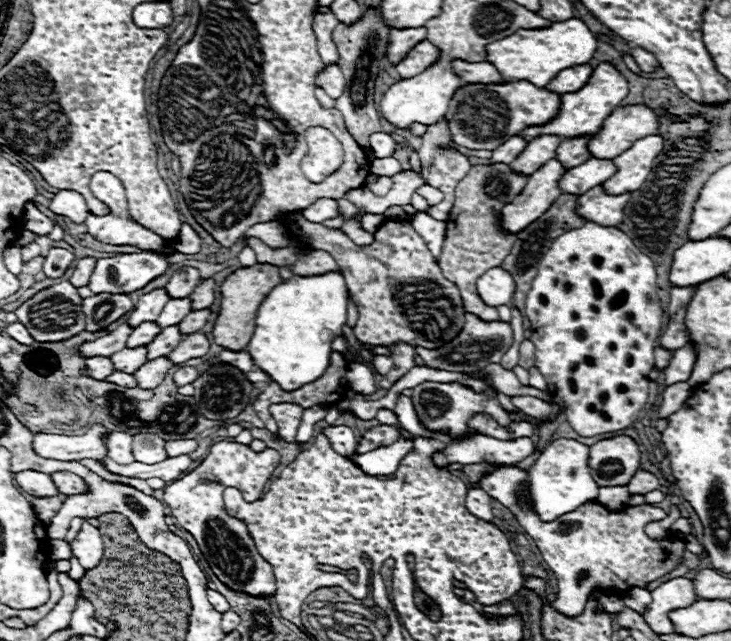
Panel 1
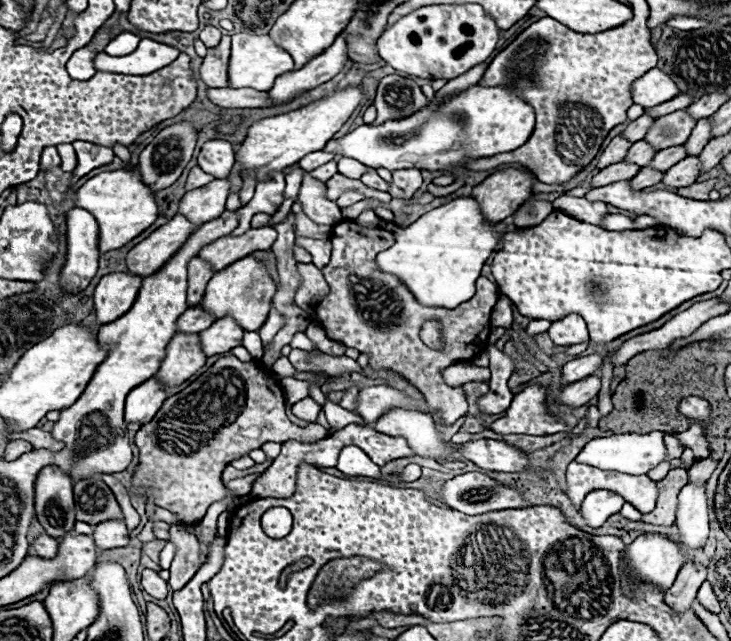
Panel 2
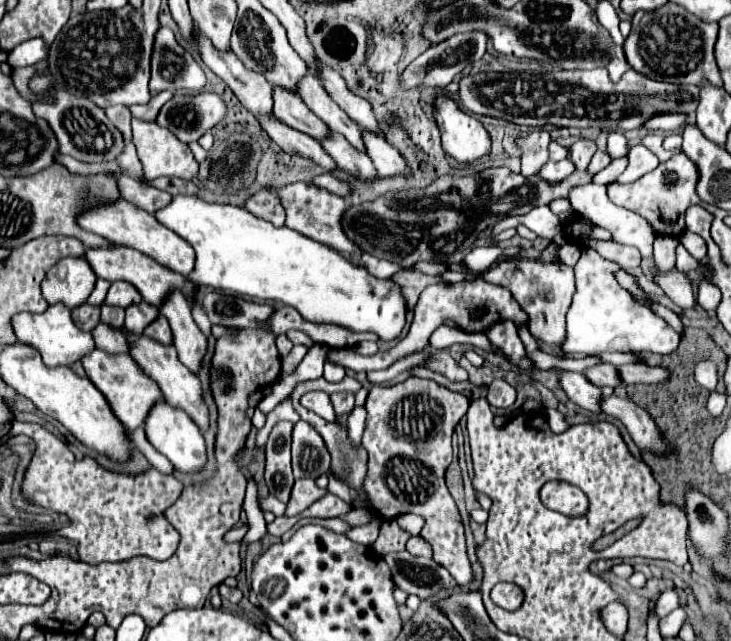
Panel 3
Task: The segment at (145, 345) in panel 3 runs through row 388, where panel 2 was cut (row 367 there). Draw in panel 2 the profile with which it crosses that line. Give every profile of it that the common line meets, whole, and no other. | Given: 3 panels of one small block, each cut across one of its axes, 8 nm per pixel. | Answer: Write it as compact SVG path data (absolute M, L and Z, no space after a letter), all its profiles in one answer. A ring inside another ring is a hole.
M176 334L166 348L166 358L156 378L166 386L178 386L194 376L206 364L200 334Z

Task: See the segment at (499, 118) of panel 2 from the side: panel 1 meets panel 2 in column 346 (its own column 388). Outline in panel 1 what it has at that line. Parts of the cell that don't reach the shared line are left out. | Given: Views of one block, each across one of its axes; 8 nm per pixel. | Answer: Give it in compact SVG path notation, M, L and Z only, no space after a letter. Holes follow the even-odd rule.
M376 132L370 136L370 148L374 150L376 158L388 158L388 156L394 156L398 142L386 132Z

